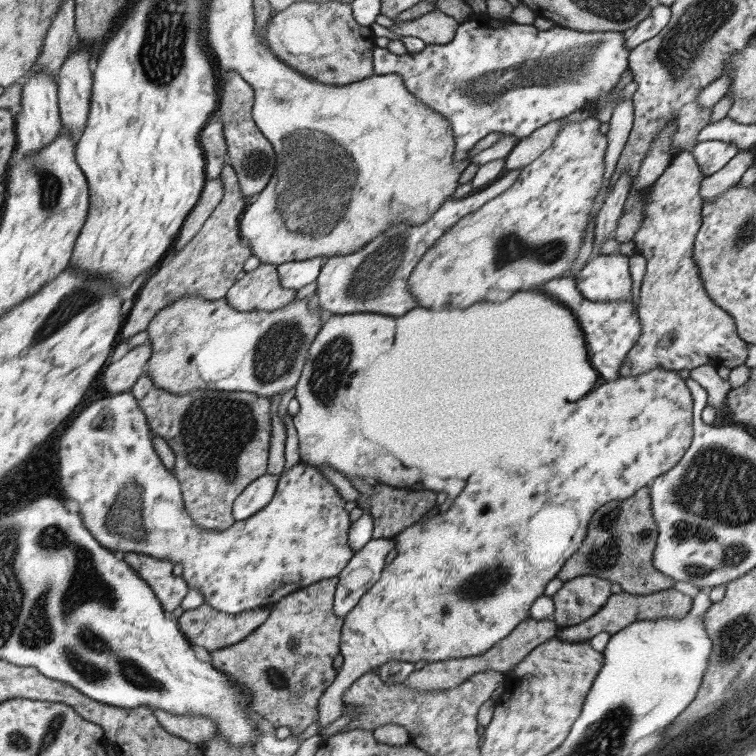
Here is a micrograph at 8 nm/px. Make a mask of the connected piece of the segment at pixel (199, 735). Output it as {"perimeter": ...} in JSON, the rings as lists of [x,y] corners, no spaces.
{"perimeter":[[[155,709],[153,713],[158,724],[168,734],[174,734],[192,744],[200,745],[200,742],[206,742],[217,734],[216,727],[218,726],[206,716],[174,716],[174,714],[168,714],[166,710],[160,709]]]}

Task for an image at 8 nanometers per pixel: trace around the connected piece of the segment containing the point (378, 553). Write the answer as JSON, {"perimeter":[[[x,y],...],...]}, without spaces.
{"perimeter":[[[393,538],[370,540],[342,569],[333,602],[334,613],[344,618],[373,586],[385,568],[388,553],[395,548]]]}

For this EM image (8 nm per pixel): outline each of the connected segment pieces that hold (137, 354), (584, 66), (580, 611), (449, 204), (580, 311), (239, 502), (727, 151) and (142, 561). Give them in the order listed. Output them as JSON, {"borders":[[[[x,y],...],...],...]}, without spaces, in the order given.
{"borders":[[[[146,342],[130,349],[117,362],[107,364],[103,369],[107,390],[117,395],[132,388],[145,373],[150,356],[152,356],[151,346]]],[[[486,16],[485,20],[472,20],[460,23],[452,42],[448,42],[446,45],[426,45],[426,48],[418,52],[418,54],[407,53],[404,55],[396,55],[390,52],[388,48],[379,48],[376,46],[373,51],[373,75],[400,76],[404,87],[407,91],[410,91],[410,94],[414,94],[422,104],[426,104],[425,106],[429,107],[429,110],[445,118],[452,126],[452,132],[454,132],[454,160],[460,162],[460,160],[469,160],[470,150],[474,146],[477,146],[477,142],[480,142],[482,138],[492,134],[494,131],[514,135],[518,139],[526,138],[526,136],[530,136],[530,134],[541,126],[564,120],[569,115],[577,113],[578,110],[586,109],[596,97],[614,89],[628,68],[627,58],[630,51],[627,51],[627,47],[625,46],[626,35],[627,33],[618,31],[580,32],[578,30],[560,27],[559,25],[556,25],[550,30],[538,30],[538,27],[534,25],[514,23],[509,19],[491,20]]],[[[581,576],[565,581],[552,600],[555,606],[552,619],[559,627],[574,626],[594,616],[606,604],[611,595],[611,582],[596,576]]],[[[450,196],[430,219],[422,225],[410,225],[406,221],[390,225],[384,233],[370,240],[362,249],[347,254],[328,257],[315,280],[316,305],[325,313],[345,315],[354,313],[378,313],[391,317],[404,316],[412,308],[418,308],[414,295],[406,289],[408,278],[418,260],[434,246],[434,242],[446,234],[460,218],[480,210],[482,204],[466,204]]],[[[575,276],[552,279],[537,290],[552,296],[576,316],[576,321],[584,332],[590,364],[597,374],[605,378],[606,382],[614,381],[620,377],[622,361],[642,334],[641,321],[638,311],[634,311],[632,297],[616,301],[586,300],[578,290]]],[[[266,473],[253,480],[234,502],[232,515],[235,520],[244,520],[268,505],[276,492],[278,479],[277,475]]],[[[705,140],[696,143],[696,148],[692,148],[691,153],[700,166],[702,174],[710,177],[711,174],[724,168],[739,152],[738,146],[734,144],[728,144],[722,140]]],[[[126,553],[123,559],[155,593],[166,612],[181,606],[182,599],[189,592],[183,577],[172,573],[173,564],[169,559],[156,559],[146,554]]]]}

